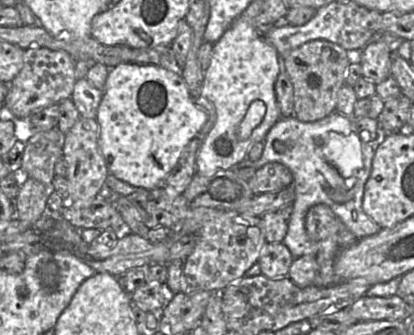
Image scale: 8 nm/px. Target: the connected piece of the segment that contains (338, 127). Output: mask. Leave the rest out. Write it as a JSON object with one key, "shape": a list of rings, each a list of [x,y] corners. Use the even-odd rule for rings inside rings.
{"shape":[[[334,111],[321,120],[301,122],[292,115],[281,117],[269,130],[260,159],[251,161],[246,158],[229,170],[236,171],[243,167],[260,169],[267,163],[278,162],[291,171],[295,200],[288,220],[288,231],[282,243],[295,259],[304,255],[315,256],[317,253],[317,246],[310,241],[305,229],[307,212],[317,204],[329,206],[358,239],[375,235],[382,229],[362,208],[364,188],[371,174],[375,150],[374,143],[365,143],[360,139],[351,117]],[[275,141],[285,143],[287,151],[277,153],[273,146]]]}

